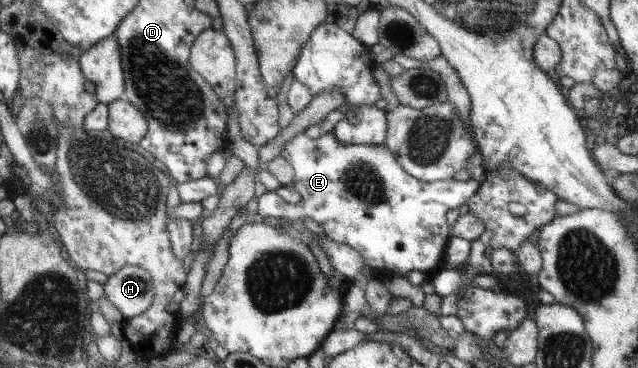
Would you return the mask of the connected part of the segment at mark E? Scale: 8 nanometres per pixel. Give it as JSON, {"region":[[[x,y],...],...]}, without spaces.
{"region":[[[302,133],[292,137],[284,147],[280,158],[293,169],[293,186],[301,196],[298,210],[294,206],[286,206],[284,210],[270,210],[272,198],[258,197],[257,212],[262,219],[275,221],[285,219],[296,221],[298,218],[314,220],[329,240],[336,244],[346,244],[362,255],[362,262],[369,268],[390,270],[396,277],[401,277],[410,270],[426,272],[439,268],[440,260],[449,240],[449,226],[446,224],[447,210],[458,208],[474,194],[480,183],[474,180],[458,182],[456,180],[438,180],[422,182],[409,176],[394,160],[384,145],[368,143],[340,145],[334,139],[334,133],[326,133],[318,139],[306,138]]]}

